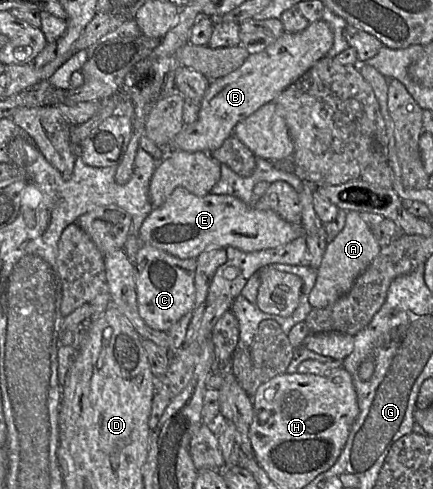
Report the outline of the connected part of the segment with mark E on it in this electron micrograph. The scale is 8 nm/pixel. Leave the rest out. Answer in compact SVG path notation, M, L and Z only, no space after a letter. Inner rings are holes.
M176 188L166 202L153 208L139 231L141 244L148 244L180 259L196 258L205 251L234 247L255 252L283 246L304 235L301 224L288 223L275 212L258 210L229 195L196 196Z

